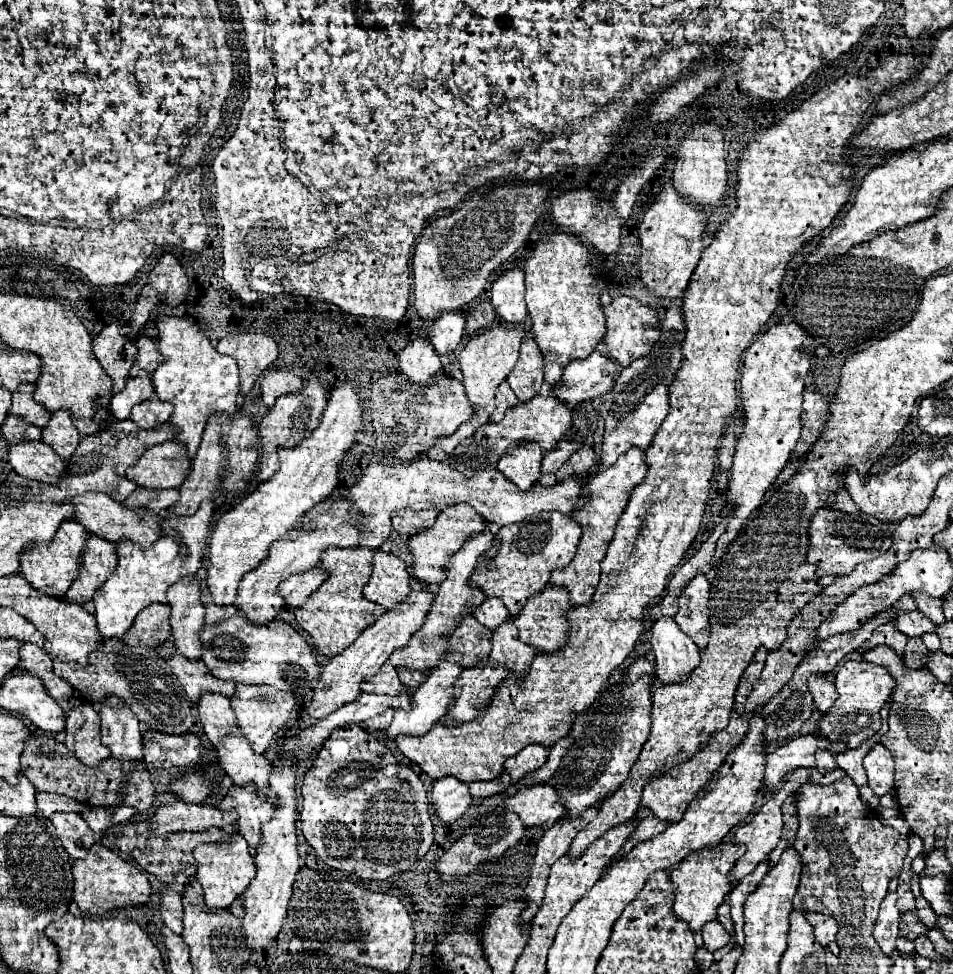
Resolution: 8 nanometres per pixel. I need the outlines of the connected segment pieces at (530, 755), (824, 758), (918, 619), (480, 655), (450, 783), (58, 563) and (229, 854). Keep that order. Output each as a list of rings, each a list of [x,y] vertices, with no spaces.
[[[532,744],[528,748],[524,748],[522,752],[518,752],[514,758],[506,760],[506,772],[512,778],[512,784],[518,784],[528,772],[538,770],[546,760],[548,760],[548,748],[540,746],[540,744]]]
[[[816,752],[816,768],[820,772],[830,772],[836,768],[836,756],[832,752]]]
[[[920,610],[914,612],[900,612],[894,620],[894,624],[898,626],[898,630],[906,636],[922,636],[926,632],[932,632],[936,626],[932,624],[932,620],[928,620]]]
[[[466,616],[456,628],[456,632],[452,632],[448,644],[450,644],[448,654],[456,652],[460,666],[468,668],[488,658],[492,650],[492,636],[490,630],[484,628],[474,616]]]
[[[444,776],[434,782],[430,802],[434,804],[436,816],[450,826],[466,814],[472,804],[472,796],[468,792],[468,784],[462,784],[454,776]]]
[[[64,520],[56,530],[56,536],[48,544],[28,544],[20,554],[20,574],[32,584],[32,588],[46,592],[48,596],[62,598],[64,592],[72,586],[80,570],[80,556],[84,552],[88,532],[76,520]]]
[[[232,830],[232,838],[218,842],[218,844],[200,844],[194,850],[194,858],[198,862],[196,868],[196,878],[202,884],[204,890],[204,904],[212,910],[218,908],[228,908],[250,884],[256,868],[254,868],[254,858],[250,854],[248,842]]]

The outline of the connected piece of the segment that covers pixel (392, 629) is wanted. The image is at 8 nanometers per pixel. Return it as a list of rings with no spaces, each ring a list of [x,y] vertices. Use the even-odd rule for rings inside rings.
[[[412,590],[410,596],[398,604],[394,610],[388,610],[384,616],[376,620],[370,628],[366,628],[342,654],[330,658],[322,670],[322,676],[318,680],[318,688],[314,690],[314,698],[310,706],[306,708],[308,716],[314,720],[320,720],[328,714],[332,714],[336,708],[350,704],[360,696],[360,680],[370,678],[372,674],[378,672],[378,668],[390,658],[390,654],[396,648],[404,648],[412,634],[424,624],[426,614],[430,612],[430,598],[434,594],[428,594],[424,590]]]

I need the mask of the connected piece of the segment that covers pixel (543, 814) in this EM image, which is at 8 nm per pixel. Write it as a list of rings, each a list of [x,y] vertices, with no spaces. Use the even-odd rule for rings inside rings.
[[[548,784],[524,786],[514,796],[504,800],[506,812],[516,812],[524,828],[544,826],[548,820],[558,820],[564,814],[564,806],[556,790]]]

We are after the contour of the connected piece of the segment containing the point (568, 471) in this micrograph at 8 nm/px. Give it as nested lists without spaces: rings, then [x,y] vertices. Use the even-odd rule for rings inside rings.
[[[582,446],[578,452],[572,454],[572,458],[560,468],[558,480],[564,480],[564,476],[582,476],[586,474],[594,464],[594,450],[592,446]]]

